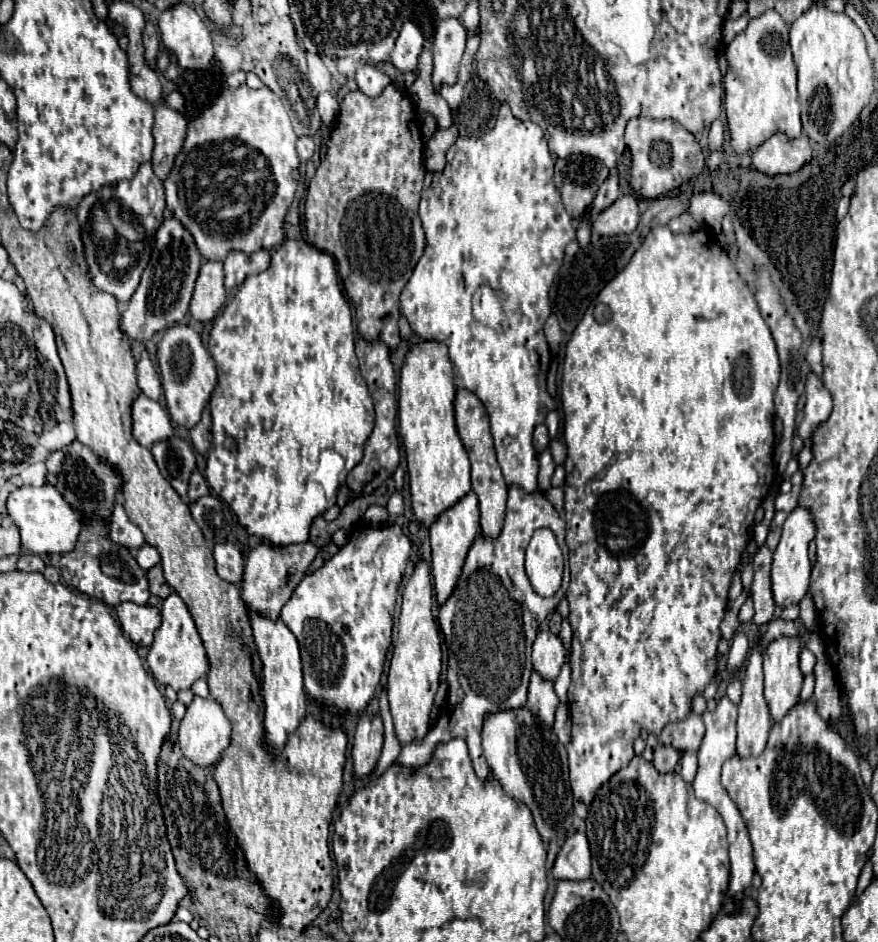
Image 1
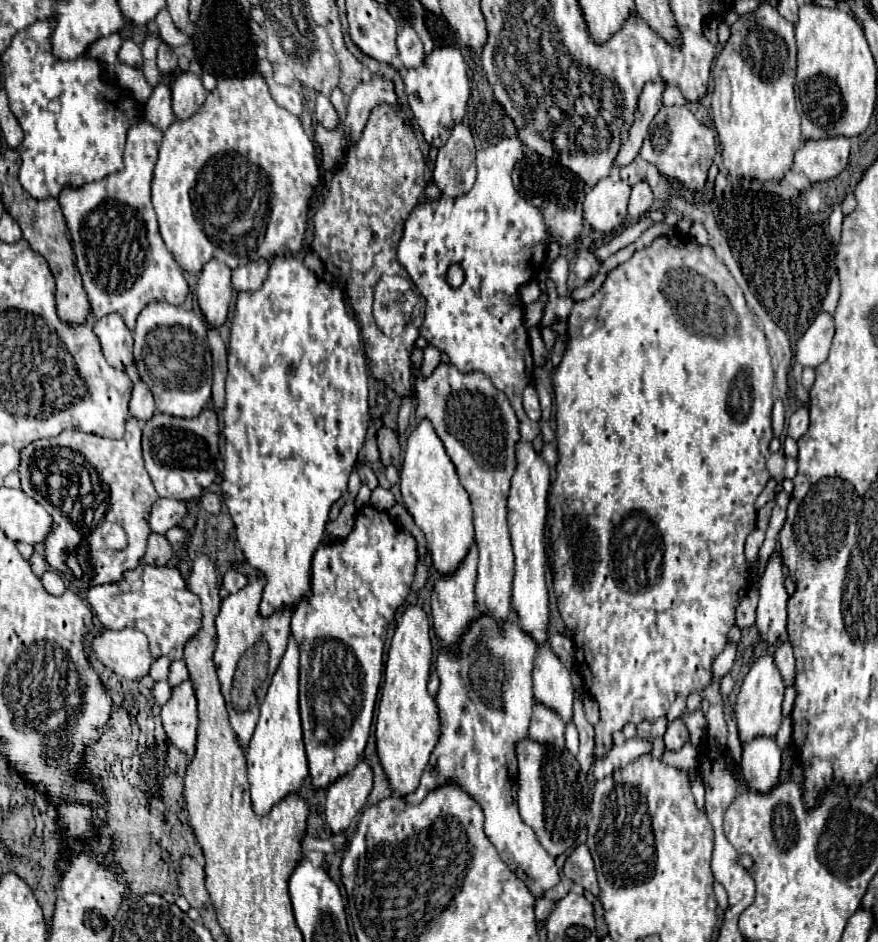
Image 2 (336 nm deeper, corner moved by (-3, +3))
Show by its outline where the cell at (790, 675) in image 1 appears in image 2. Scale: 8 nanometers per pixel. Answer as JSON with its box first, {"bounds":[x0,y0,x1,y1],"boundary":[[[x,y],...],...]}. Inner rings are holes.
{"bounds":[735,654,785,742],"boundary":[[[765,654],[759,660],[751,664],[749,674],[743,680],[737,706],[735,706],[735,716],[737,716],[737,726],[739,726],[739,738],[741,742],[747,742],[755,736],[775,736],[781,724],[781,704],[783,704],[783,694],[785,694],[785,682],[781,680],[781,674],[777,672],[777,664],[773,664],[773,656]]]}

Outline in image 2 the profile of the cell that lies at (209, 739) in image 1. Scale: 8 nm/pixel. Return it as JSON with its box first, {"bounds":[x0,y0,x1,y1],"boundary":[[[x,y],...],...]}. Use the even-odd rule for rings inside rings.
{"bounds":[161,680,199,758],"boundary":[[[189,680],[173,690],[171,700],[161,708],[161,718],[169,740],[191,758],[195,754],[199,718],[195,688]]]}

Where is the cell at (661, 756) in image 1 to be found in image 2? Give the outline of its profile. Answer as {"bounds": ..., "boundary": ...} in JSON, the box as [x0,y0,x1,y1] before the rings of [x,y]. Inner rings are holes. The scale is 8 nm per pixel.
{"bounds":[665,718,689,752],"boundary":[[[677,718],[677,720],[669,722],[667,732],[665,732],[665,748],[677,752],[677,750],[681,750],[687,742],[689,742],[689,732],[687,732],[683,720]]]}

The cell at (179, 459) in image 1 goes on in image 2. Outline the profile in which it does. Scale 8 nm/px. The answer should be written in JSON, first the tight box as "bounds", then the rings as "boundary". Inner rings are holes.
{"bounds":[143,408,219,500],"boundary":[[[205,408],[197,418],[175,418],[163,412],[155,412],[143,428],[143,458],[145,468],[155,484],[159,496],[173,500],[197,500],[201,492],[217,478],[219,474],[219,424],[213,408]],[[183,484],[183,488],[175,488]]]}

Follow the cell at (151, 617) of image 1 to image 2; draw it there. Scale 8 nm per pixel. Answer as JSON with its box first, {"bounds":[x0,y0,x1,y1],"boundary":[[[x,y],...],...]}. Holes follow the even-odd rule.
{"bounds":[87,564,201,660],"boundary":[[[139,564],[135,570],[127,572],[125,578],[117,584],[103,584],[95,586],[87,592],[87,602],[91,604],[93,612],[101,620],[101,624],[109,630],[123,630],[123,628],[137,628],[147,634],[149,646],[157,656],[167,656],[169,652],[177,650],[177,658],[171,660],[181,660],[183,658],[183,646],[189,638],[193,638],[201,626],[201,602],[199,598],[187,590],[183,576],[179,574],[177,568],[157,568],[157,566],[147,566]]]}

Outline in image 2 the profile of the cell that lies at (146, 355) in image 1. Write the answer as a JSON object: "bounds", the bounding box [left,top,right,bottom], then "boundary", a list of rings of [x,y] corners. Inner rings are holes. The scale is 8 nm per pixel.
{"bounds":[129,380,155,422],"boundary":[[[137,380],[137,382],[135,382],[133,396],[131,396],[131,402],[129,402],[129,410],[131,410],[133,418],[137,418],[137,420],[141,420],[141,422],[149,420],[149,418],[155,414],[153,394],[149,392],[149,386],[147,386],[143,380]]]}

